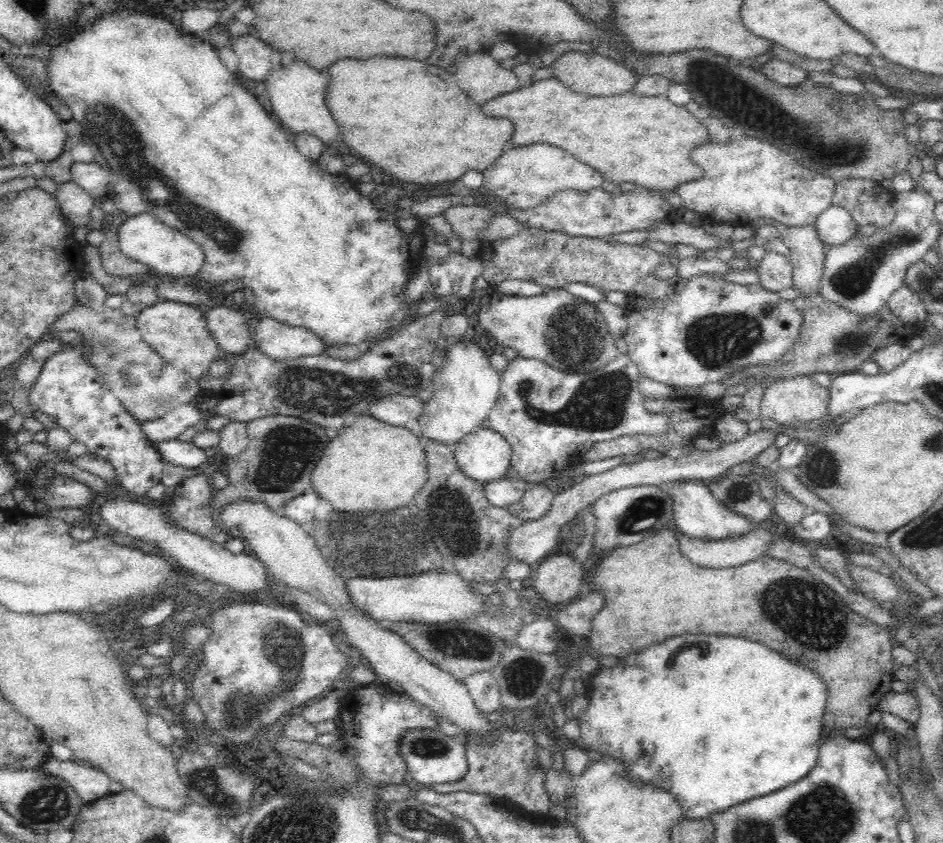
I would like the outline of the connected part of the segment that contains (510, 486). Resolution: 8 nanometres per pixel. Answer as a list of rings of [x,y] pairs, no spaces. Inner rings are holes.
[[[512,475],[504,480],[484,483],[483,487],[490,505],[496,508],[509,509],[512,504],[520,504],[526,491],[531,489],[532,485]]]

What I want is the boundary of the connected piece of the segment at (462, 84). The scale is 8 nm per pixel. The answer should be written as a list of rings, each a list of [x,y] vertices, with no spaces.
[[[488,52],[465,56],[453,77],[457,85],[479,105],[524,86],[514,71],[504,69]]]

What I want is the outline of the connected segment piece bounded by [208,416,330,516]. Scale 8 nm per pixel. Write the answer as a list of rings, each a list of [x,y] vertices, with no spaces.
[[[272,416],[272,418],[260,418],[248,422],[247,438],[249,441],[247,448],[233,456],[234,458],[228,458],[221,466],[228,477],[228,484],[210,496],[208,507],[214,512],[236,498],[249,498],[265,502],[272,511],[282,516],[287,502],[302,494],[304,489],[310,486],[310,476],[318,465],[326,444],[330,442],[329,438],[326,438],[326,429],[299,417]]]

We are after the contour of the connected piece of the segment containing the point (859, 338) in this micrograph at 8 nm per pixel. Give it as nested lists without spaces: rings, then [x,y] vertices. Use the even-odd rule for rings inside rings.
[[[818,294],[806,297],[805,300],[801,302],[801,309],[803,311],[803,322],[800,328],[799,337],[797,338],[794,348],[787,355],[784,355],[783,359],[767,365],[754,365],[742,369],[741,371],[733,372],[720,381],[728,386],[740,385],[740,382],[744,382],[746,378],[752,376],[752,378],[758,380],[759,384],[768,385],[778,379],[800,375],[813,375],[815,372],[826,372],[831,374],[831,376],[839,373],[849,373],[859,370],[862,362],[864,362],[866,358],[870,358],[872,352],[876,350],[876,348],[882,348],[882,346],[894,342],[909,346],[913,337],[916,337],[920,332],[921,323],[911,324],[900,321],[898,317],[890,312],[888,305],[884,305],[873,317],[860,317],[860,315],[852,313],[848,311],[848,309],[832,301],[826,300],[822,295]]]

